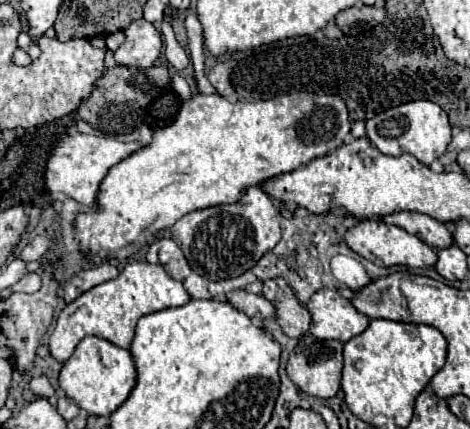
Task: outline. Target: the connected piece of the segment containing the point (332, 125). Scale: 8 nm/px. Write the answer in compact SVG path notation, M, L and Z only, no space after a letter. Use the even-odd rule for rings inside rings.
M309 91L275 95L267 101L235 101L229 103L221 95L195 93L179 109L177 119L153 133L153 141L129 155L121 163L109 169L101 183L97 197L97 213L81 213L77 217L77 239L85 251L93 253L93 263L107 261L111 257L129 257L143 243L153 239L159 231L171 229L183 215L215 207L223 203L235 203L251 185L259 185L275 175L283 175L299 169L315 157L343 145L351 131L347 105L339 95L317 95Z

